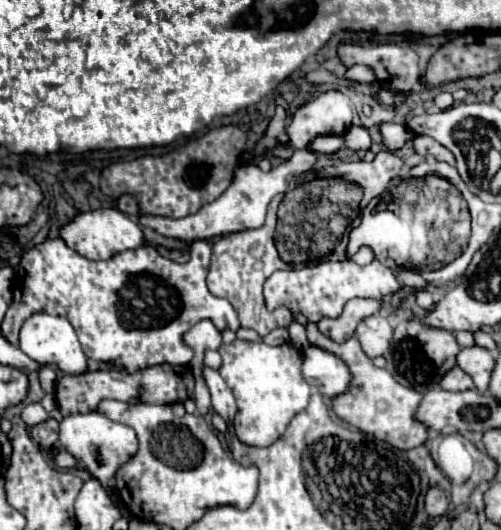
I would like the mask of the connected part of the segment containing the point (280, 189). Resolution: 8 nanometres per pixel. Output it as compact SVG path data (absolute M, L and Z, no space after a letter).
M312 149L294 151L294 155L288 161L282 161L278 167L272 167L268 173L260 171L260 167L256 167L256 165L248 165L248 163L240 165L238 171L234 173L234 183L214 203L208 203L198 213L188 215L184 219L162 219L162 217L144 215L144 217L140 217L140 223L144 227L156 229L164 237L174 237L174 239L180 239L186 243L192 243L194 239L214 239L220 235L262 227L264 213L266 213L270 201L274 199L274 195L286 193L290 179L298 177L300 173L310 171L314 167L314 163L318 161L318 157L320 157L320 153L316 153Z

